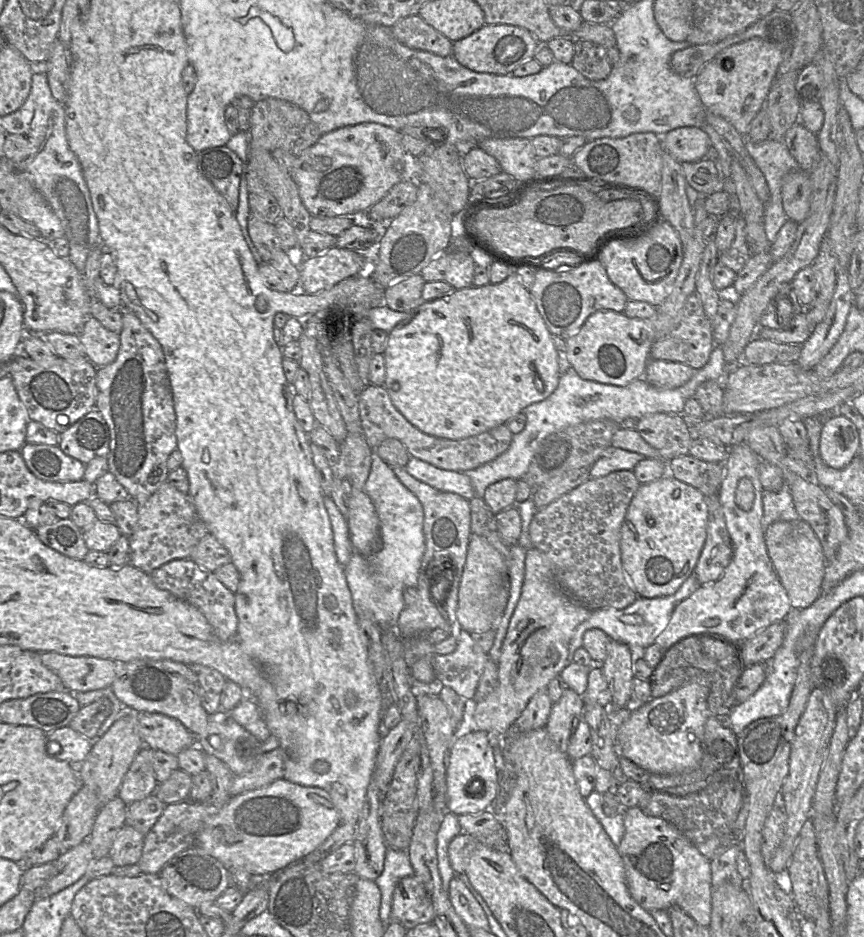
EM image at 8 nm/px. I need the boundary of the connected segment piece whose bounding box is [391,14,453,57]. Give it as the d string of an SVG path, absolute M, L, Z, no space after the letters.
M418 14L408 16L391 27L393 36L403 45L438 56L451 56L453 43L428 25Z

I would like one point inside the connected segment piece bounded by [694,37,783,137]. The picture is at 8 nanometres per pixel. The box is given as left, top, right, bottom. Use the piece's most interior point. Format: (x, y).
(734, 84)

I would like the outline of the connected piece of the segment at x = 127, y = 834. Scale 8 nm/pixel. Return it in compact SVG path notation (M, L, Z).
M125 825L116 835L108 854L114 865L123 867L137 864L142 855L144 837L133 827Z

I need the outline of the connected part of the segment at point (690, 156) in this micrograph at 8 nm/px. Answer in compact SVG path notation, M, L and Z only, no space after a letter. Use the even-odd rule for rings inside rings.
M700 127L676 128L661 137L663 151L680 163L699 162L706 154L711 142Z

